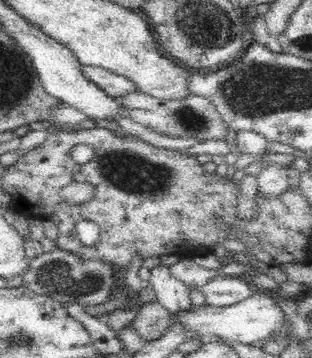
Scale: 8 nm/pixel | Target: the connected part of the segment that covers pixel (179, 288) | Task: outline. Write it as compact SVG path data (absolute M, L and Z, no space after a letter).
M156 265L151 270L148 283L153 286L157 294L157 301L169 312L195 310L189 298L191 288L186 283L173 277L168 266Z

